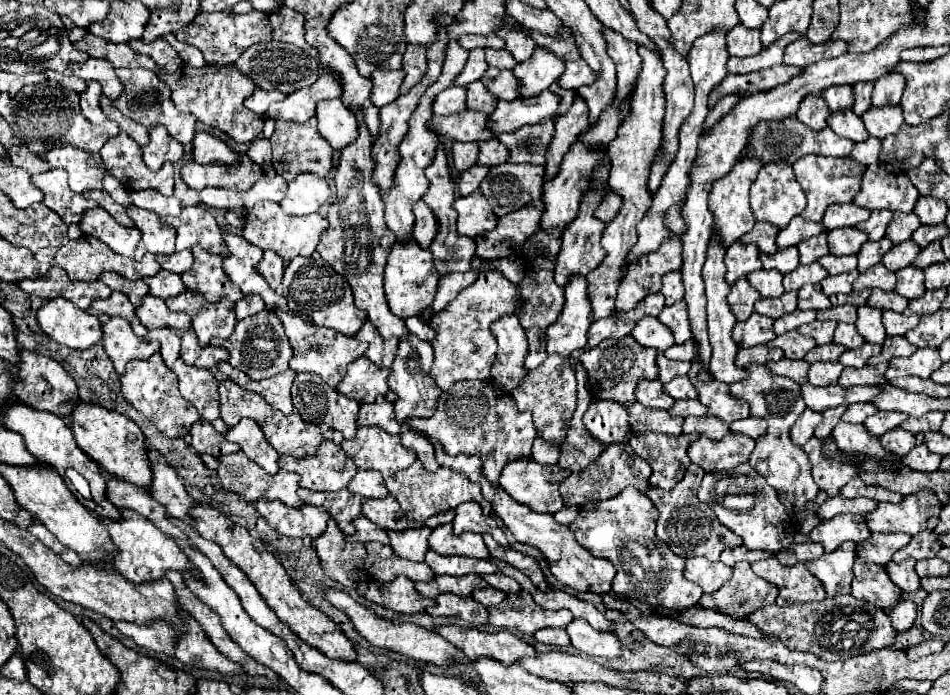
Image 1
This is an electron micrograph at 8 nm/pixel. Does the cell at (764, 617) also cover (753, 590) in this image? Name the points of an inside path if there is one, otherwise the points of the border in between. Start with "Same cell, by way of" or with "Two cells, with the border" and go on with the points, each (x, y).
Two cells, with the border (747, 619), (747, 616), (750, 616), (751, 612), (759, 610), (759, 608), (767, 607), (769, 604), (776, 603)

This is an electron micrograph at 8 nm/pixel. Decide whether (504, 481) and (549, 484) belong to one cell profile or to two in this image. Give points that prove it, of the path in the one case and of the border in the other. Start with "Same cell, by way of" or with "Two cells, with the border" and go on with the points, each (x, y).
Same cell, by way of (539, 482)

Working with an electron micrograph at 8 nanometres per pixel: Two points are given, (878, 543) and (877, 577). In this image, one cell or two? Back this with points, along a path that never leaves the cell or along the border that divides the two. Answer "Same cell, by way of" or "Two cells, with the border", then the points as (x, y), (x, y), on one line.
Two cells, with the border (856, 559), (862, 560), (864, 563), (878, 564), (879, 566), (885, 567)

